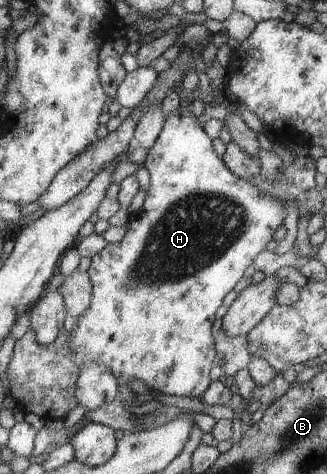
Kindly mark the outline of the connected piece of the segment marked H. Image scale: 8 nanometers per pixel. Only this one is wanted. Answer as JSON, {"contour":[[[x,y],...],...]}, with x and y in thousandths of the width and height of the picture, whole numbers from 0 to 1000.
{"contour":[[[557,194],[557,211],[550,226],[538,234],[526,234],[520,245],[502,257],[495,276],[471,304],[453,316],[437,352],[459,367],[459,395],[453,395],[434,439],[413,447],[385,473],[385,496],[373,500],[373,508],[361,513],[324,515],[324,521],[278,542],[278,559],[266,570],[272,586],[284,595],[284,622],[275,648],[263,656],[257,669],[217,700],[202,703],[214,732],[223,734],[232,764],[248,768],[300,766],[333,774],[336,783],[358,793],[373,812],[410,800],[440,804],[459,825],[489,831],[557,833],[557,838],[606,838],[639,821],[648,808],[642,800],[642,778],[661,753],[661,736],[654,736],[654,707],[648,707],[648,681],[654,681],[654,665],[667,656],[667,648],[679,643],[679,631],[691,627],[691,618],[703,618],[716,610],[716,601],[740,589],[740,576],[758,559],[774,559],[777,546],[804,530],[826,508],[838,502],[844,483],[869,470],[878,456],[872,430],[850,420],[838,420],[832,411],[820,411],[813,403],[801,403],[786,388],[774,388],[768,380],[740,378],[716,369],[685,342],[676,329],[654,319],[648,295],[630,285],[627,270],[606,259],[606,251],[575,234],[578,219],[606,205],[599,198]]]}

